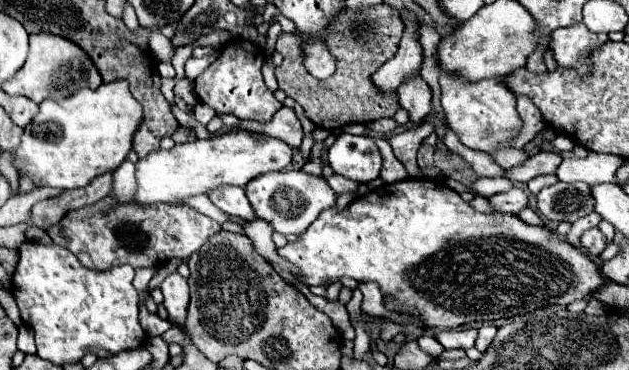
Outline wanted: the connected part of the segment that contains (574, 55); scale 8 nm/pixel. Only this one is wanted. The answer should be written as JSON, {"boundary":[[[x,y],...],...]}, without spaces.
{"boundary":[[[583,23],[575,27],[563,27],[555,29],[551,33],[551,51],[559,67],[575,69],[579,75],[587,75],[589,65],[585,59],[595,47],[603,45],[607,41],[607,35],[595,35],[583,27]]]}

